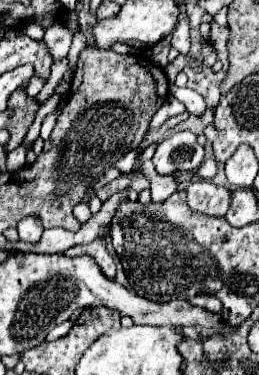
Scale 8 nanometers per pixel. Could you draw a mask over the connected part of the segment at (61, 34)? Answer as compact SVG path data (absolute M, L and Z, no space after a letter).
M56 24L56 26L46 30L44 44L46 44L46 48L48 48L54 62L64 60L68 56L70 44L72 44L72 32L64 24Z

